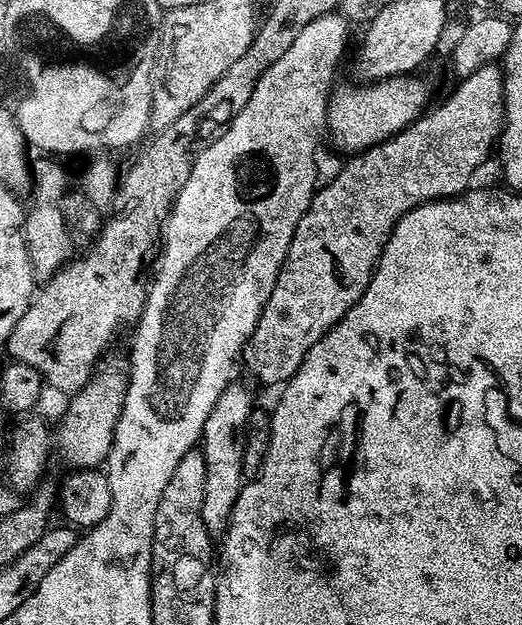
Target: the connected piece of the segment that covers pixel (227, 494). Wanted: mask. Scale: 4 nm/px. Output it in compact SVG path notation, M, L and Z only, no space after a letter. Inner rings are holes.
M233 384L222 392L214 412L204 425L202 449L206 460L206 484L202 496L202 520L208 533L213 536L223 535L228 527L234 504L240 495L240 487L246 481L244 475L244 425L252 414L252 394L244 386Z

